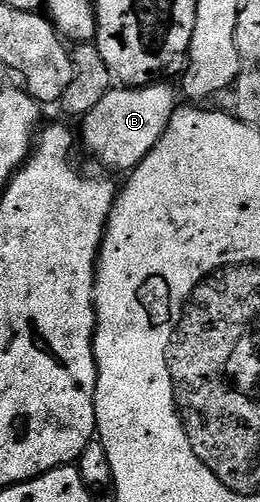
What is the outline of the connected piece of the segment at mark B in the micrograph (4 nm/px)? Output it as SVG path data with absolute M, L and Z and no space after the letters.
M154 81L145 87L110 89L107 97L103 97L103 101L99 101L99 105L95 105L95 109L80 120L80 146L82 143L103 166L110 167L105 169L122 173L132 171L163 137L179 100L173 96L172 89L161 82L165 81Z

